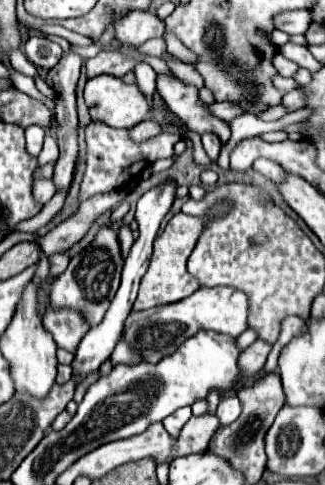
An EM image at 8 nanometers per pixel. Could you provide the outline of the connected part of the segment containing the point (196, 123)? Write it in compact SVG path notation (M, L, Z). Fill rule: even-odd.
M159 73L157 75L157 91L169 105L169 109L185 121L185 125L197 133L217 133L223 143L229 141L231 131L229 125L217 119L209 107L199 99L199 89L193 85L183 83L173 73Z

